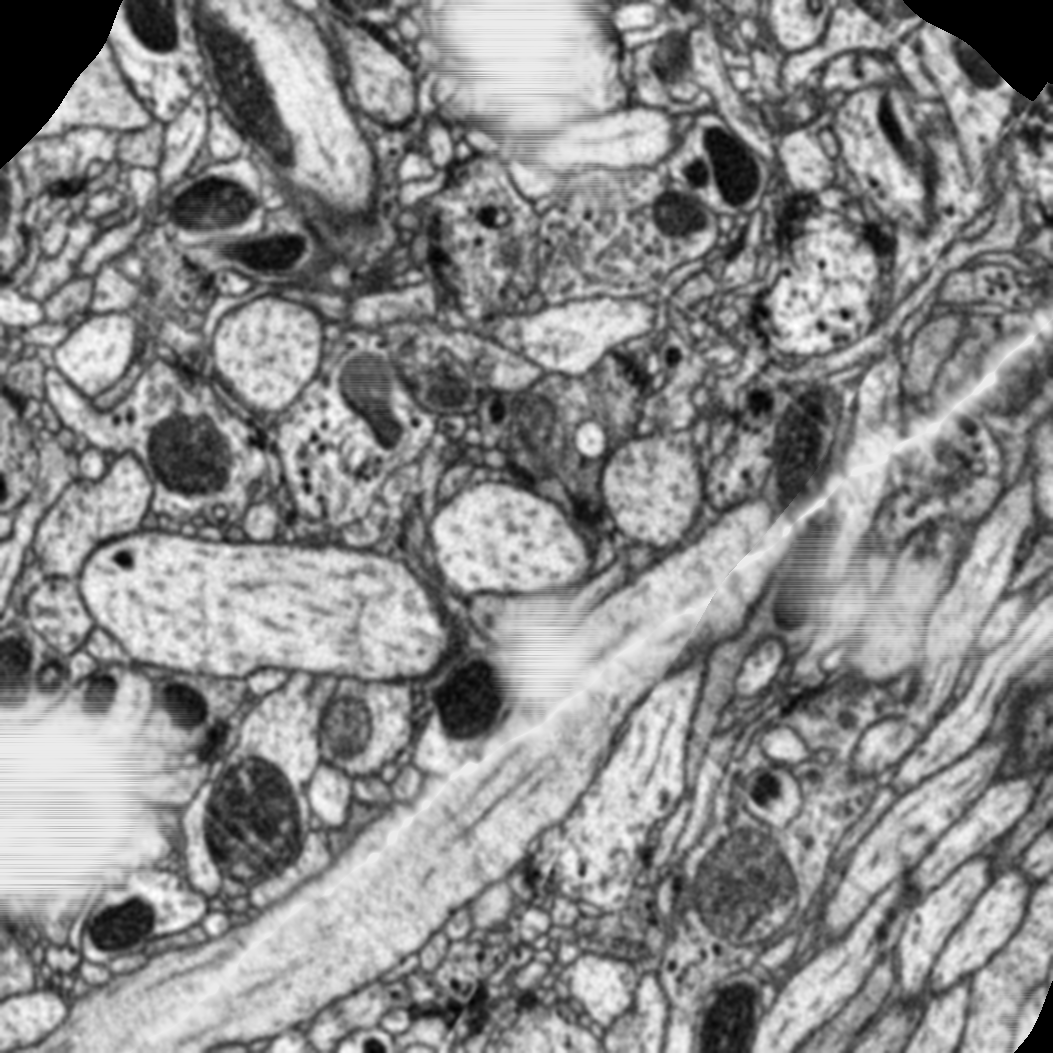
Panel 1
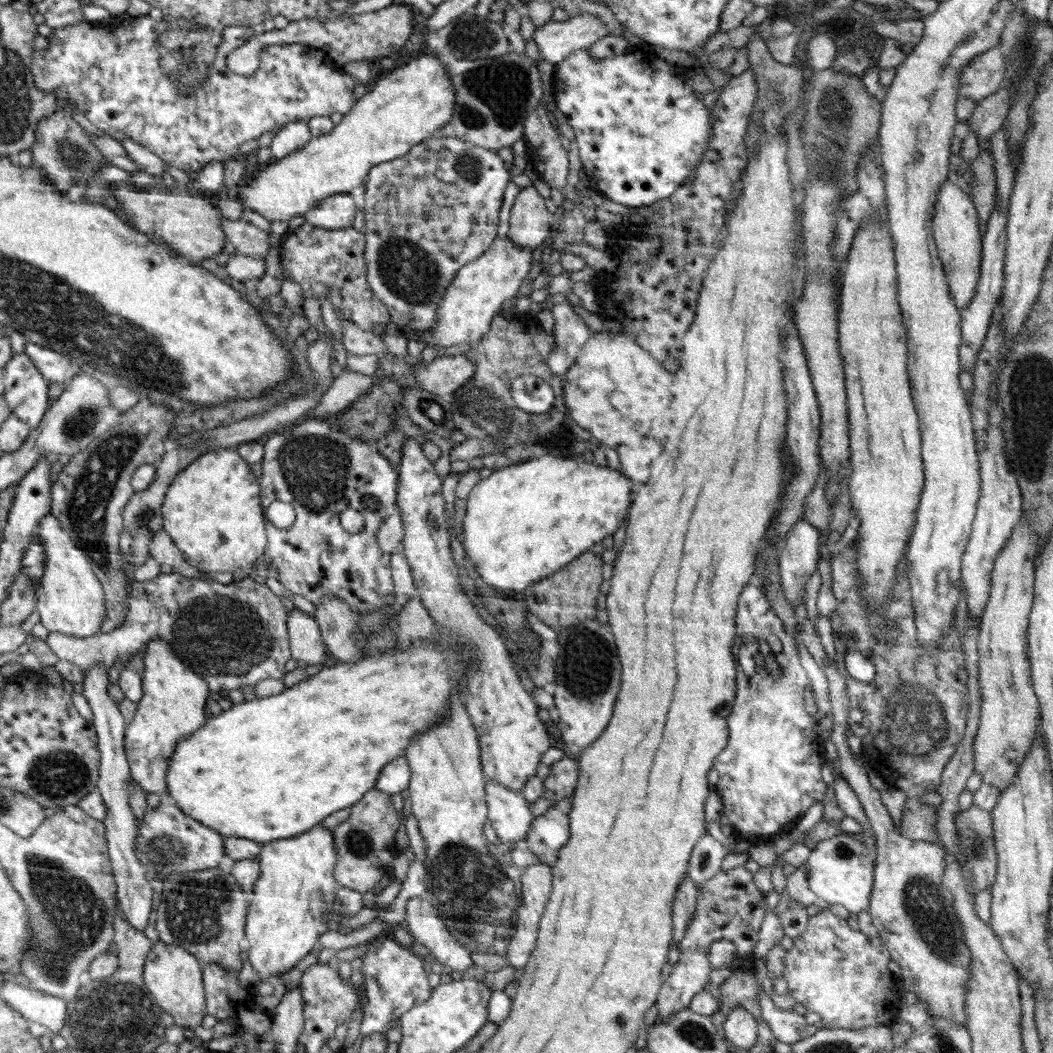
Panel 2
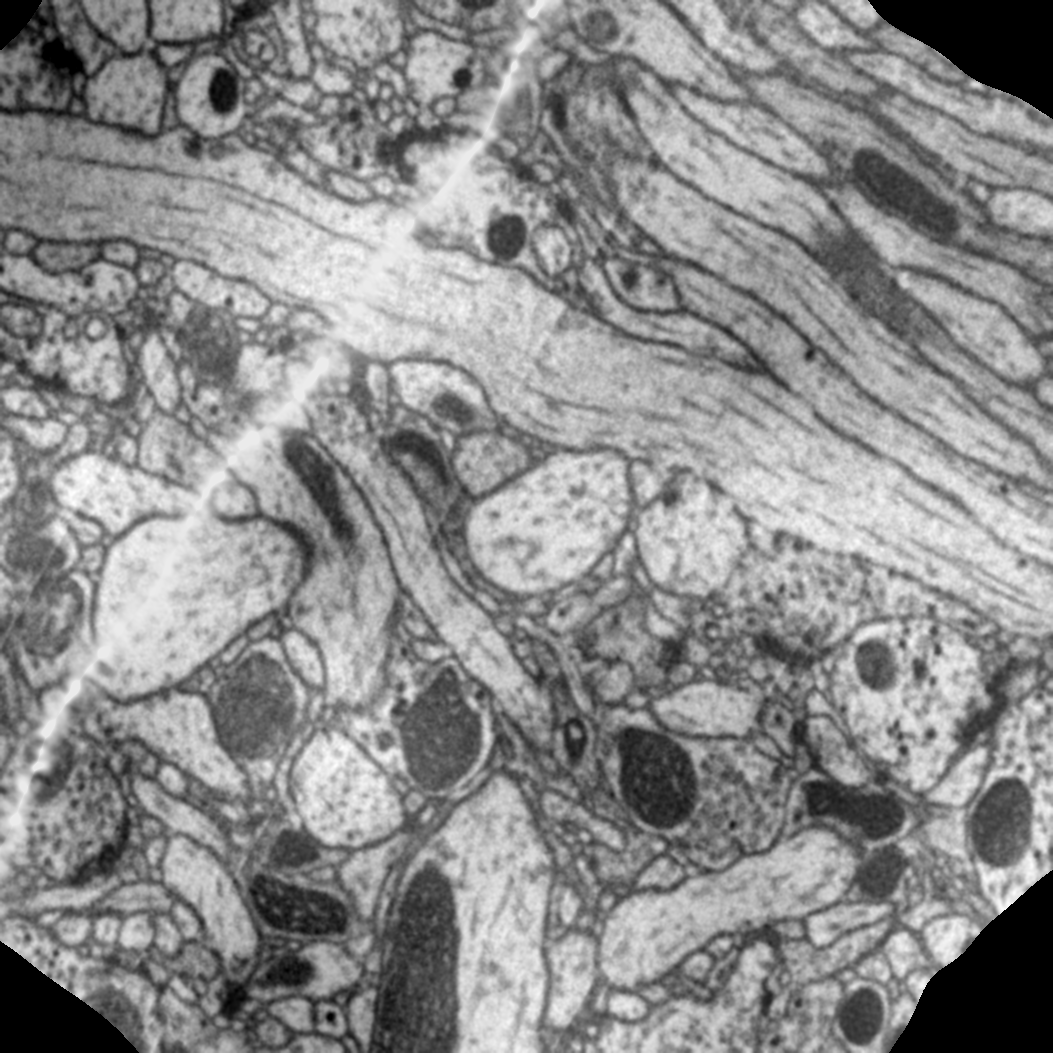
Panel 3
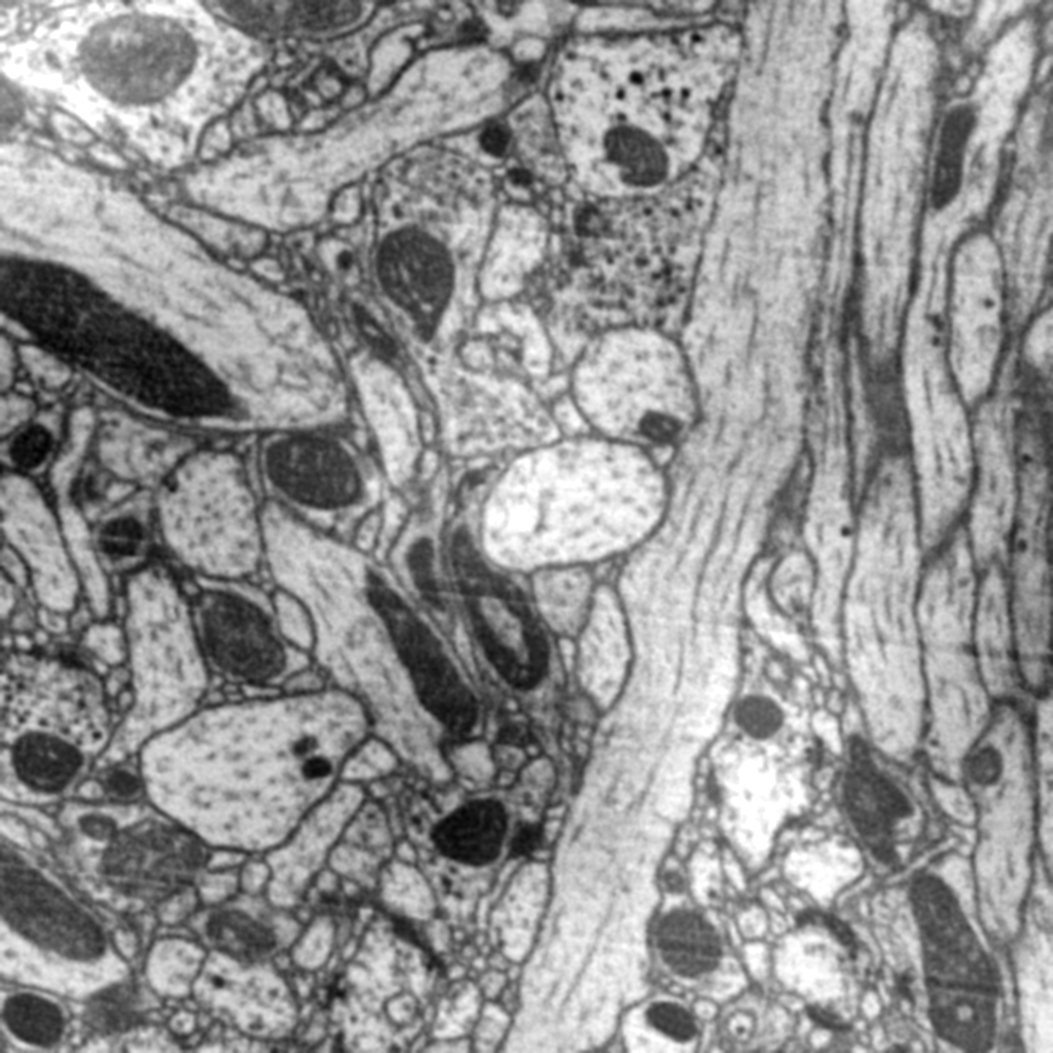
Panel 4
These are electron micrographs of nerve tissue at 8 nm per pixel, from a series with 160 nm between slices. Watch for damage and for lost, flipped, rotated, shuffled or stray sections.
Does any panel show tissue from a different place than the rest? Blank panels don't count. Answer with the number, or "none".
none

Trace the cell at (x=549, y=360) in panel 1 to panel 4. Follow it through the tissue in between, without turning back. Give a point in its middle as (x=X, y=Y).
(x=519, y=246)

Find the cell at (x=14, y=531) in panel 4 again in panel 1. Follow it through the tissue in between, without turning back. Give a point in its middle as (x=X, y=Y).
(x=98, y=354)

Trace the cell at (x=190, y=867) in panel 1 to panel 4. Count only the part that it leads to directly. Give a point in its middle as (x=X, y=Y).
(x=404, y=890)

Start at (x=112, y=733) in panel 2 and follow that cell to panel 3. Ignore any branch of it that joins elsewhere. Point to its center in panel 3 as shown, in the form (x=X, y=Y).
(x=177, y=815)

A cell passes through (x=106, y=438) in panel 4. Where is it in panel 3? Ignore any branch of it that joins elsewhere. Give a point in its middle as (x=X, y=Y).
(x=362, y=873)

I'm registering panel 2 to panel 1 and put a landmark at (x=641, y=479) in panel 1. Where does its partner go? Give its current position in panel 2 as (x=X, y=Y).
(x=595, y=397)

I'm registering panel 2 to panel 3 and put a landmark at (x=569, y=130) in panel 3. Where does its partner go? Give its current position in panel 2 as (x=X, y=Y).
(x=881, y=729)

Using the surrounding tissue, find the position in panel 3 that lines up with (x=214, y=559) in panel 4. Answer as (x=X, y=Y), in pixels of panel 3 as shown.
(x=307, y=766)

